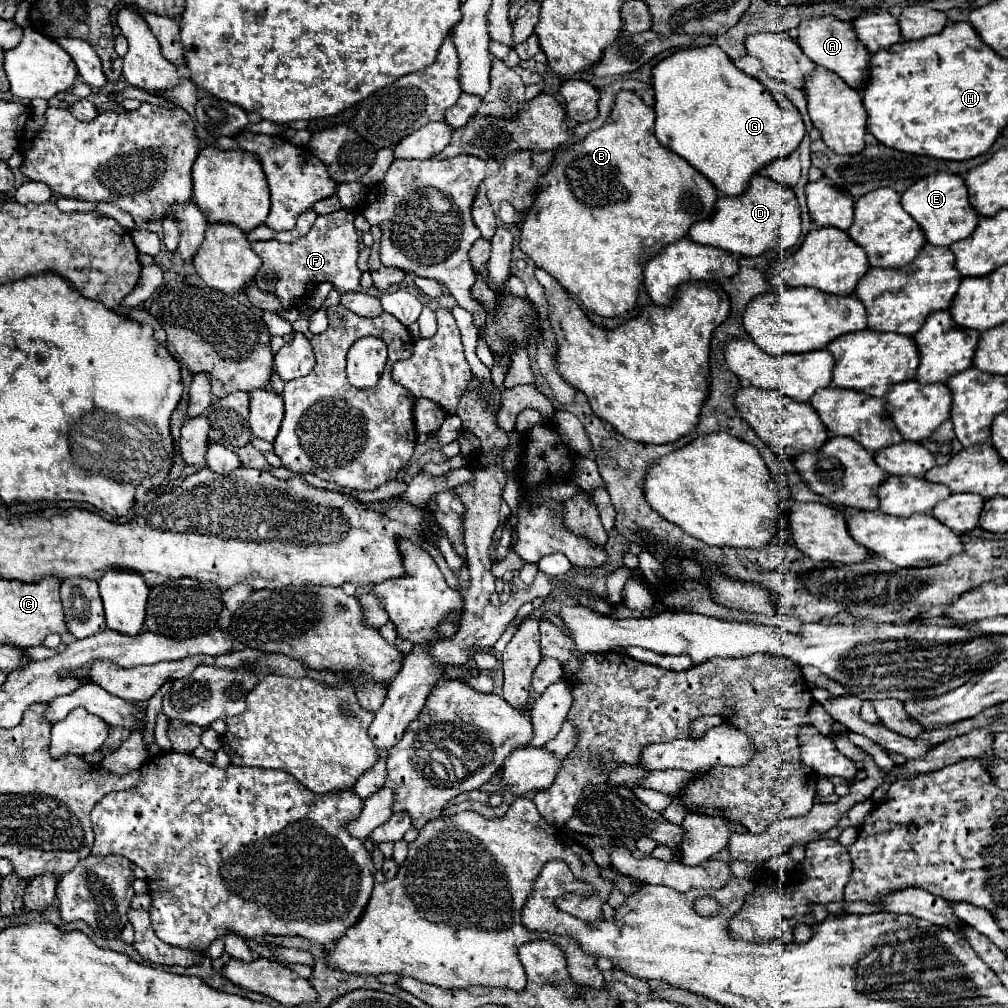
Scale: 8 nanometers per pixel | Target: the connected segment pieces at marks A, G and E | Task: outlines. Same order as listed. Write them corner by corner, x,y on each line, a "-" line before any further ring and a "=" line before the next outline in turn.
834,16
804,20
798,26
798,44
814,64
838,74
854,90
864,88
870,72
870,52
864,48
864,44
860,44
850,22
842,22
=
718,46
688,48
670,54
654,68
652,88
656,98
656,138
660,144
688,160
716,186
718,192
726,196
746,192
754,174
758,174
774,160
790,156
804,136
804,122
800,118
800,112
782,112
772,94
756,78
740,72
726,56
726,52
=
938,172
914,182
902,194
902,208
912,214
926,234
926,240
934,246
952,246
974,232
978,224
978,212
968,202
968,190
960,176
950,172

